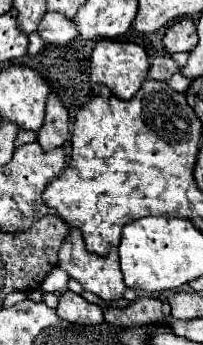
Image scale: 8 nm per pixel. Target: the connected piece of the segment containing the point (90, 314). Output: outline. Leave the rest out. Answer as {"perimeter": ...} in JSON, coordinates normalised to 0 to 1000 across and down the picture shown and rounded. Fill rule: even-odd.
{"perimeter":[[[315,843],[286,861],[276,907],[315,930],[345,930],[345,936],[374,936],[374,942],[493,942],[512,930],[493,884],[433,878],[424,867],[404,867],[394,855],[374,855],[355,843]]]}

